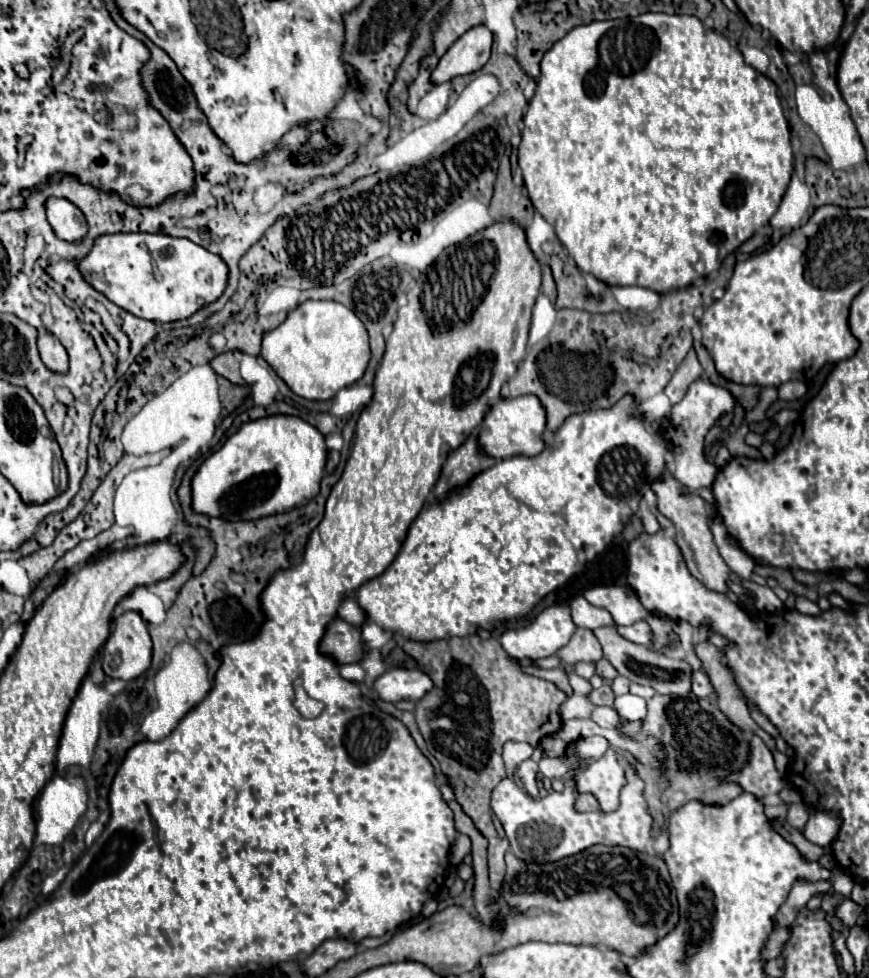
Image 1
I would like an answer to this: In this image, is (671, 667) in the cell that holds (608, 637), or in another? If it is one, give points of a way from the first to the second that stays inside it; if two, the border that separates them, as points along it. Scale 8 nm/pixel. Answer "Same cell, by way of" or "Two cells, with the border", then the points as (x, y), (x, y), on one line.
Same cell, by way of (640, 656)

